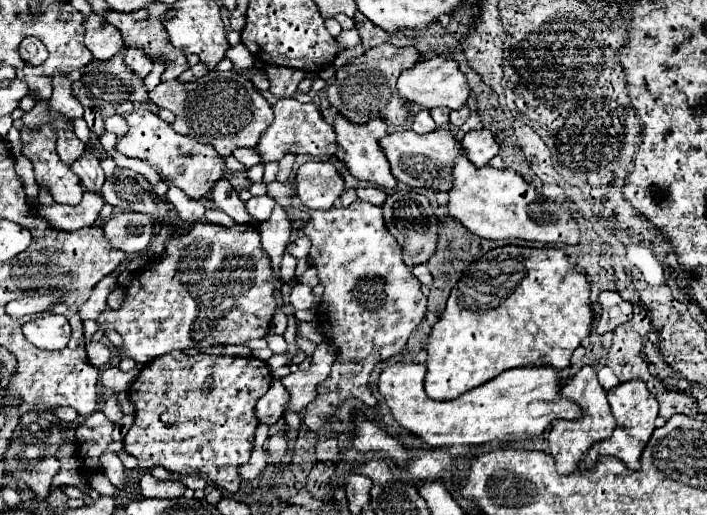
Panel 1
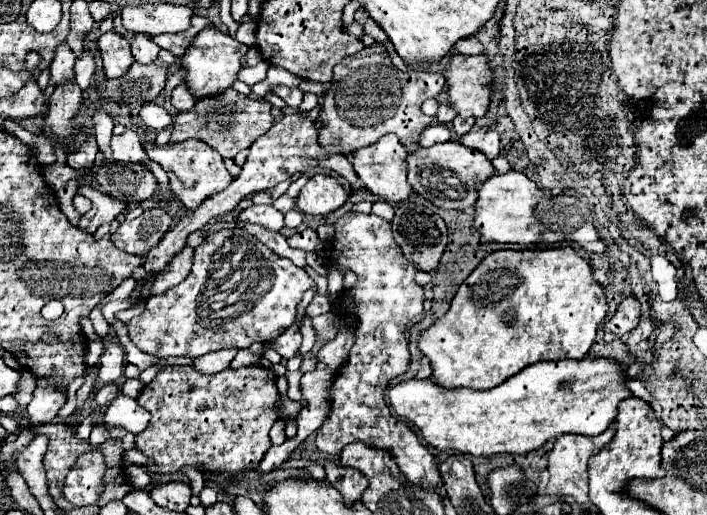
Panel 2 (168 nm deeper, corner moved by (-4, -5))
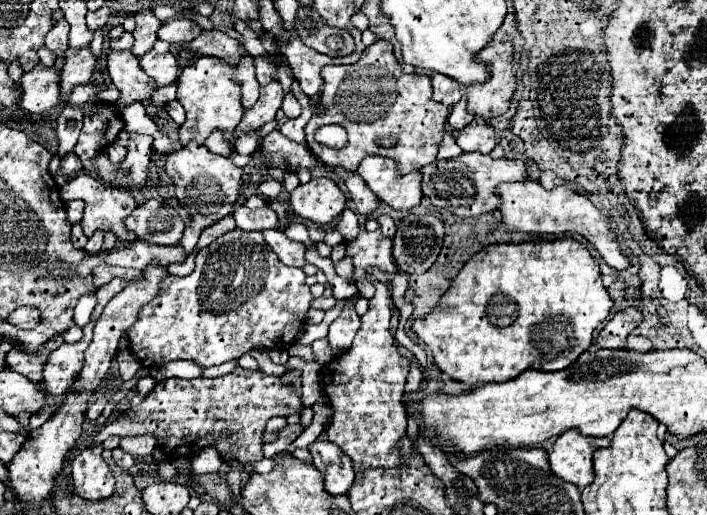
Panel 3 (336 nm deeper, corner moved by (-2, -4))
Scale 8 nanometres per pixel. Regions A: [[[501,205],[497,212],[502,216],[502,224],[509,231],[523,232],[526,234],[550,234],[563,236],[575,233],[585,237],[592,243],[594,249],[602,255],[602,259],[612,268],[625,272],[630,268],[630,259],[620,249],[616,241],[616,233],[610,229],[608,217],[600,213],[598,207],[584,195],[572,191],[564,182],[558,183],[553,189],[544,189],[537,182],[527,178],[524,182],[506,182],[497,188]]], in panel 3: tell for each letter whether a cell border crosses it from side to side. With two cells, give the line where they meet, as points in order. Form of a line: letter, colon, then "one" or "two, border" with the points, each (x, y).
A: one

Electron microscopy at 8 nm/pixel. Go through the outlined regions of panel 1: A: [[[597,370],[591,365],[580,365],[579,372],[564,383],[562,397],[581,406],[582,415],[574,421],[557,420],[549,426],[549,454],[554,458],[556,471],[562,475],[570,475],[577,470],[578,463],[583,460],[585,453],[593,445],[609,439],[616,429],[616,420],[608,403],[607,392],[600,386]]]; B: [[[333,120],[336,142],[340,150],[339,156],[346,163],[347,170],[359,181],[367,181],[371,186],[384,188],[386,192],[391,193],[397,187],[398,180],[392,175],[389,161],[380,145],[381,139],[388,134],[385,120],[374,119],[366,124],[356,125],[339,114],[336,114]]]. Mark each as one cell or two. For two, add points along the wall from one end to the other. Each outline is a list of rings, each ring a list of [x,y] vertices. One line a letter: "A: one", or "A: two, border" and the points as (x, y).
A: one
B: one

